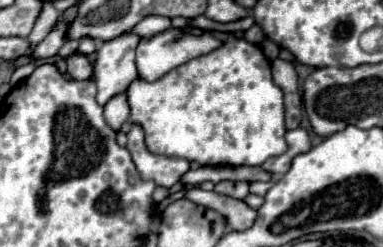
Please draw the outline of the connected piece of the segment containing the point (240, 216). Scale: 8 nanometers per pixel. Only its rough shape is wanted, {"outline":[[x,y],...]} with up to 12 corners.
{"outline":[[193,187],[195,205],[219,211],[231,229],[245,231],[257,211],[239,199]]}

